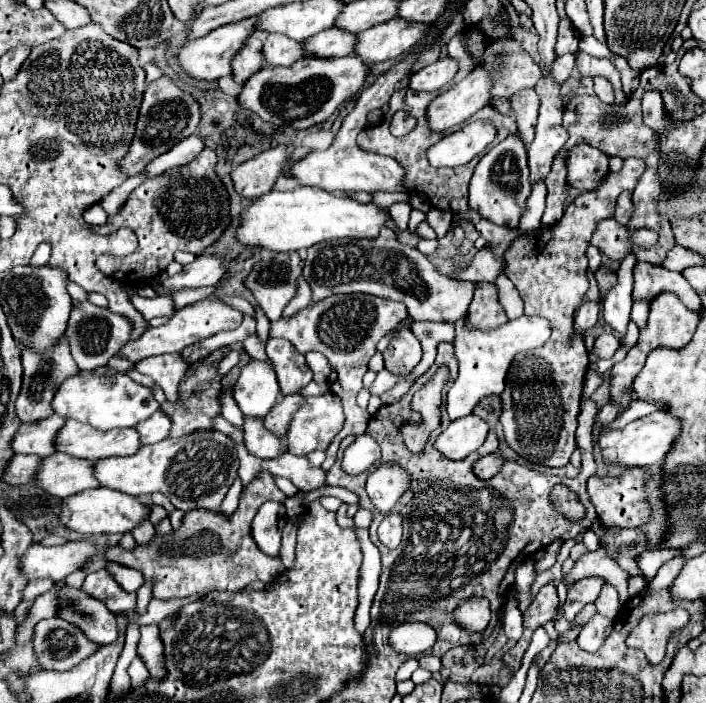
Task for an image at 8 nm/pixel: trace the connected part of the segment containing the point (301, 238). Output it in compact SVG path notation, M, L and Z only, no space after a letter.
M295 187L289 191L269 191L241 213L237 241L245 247L269 251L299 251L327 239L375 239L389 215L381 213L375 203L363 205L345 195L333 195L319 187Z

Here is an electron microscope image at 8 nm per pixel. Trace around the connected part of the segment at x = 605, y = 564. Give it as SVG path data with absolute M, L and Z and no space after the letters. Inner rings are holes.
M599 547L597 551L589 553L589 555L579 557L579 561L575 563L575 567L571 569L571 573L569 573L569 577L565 581L569 585L569 583L573 583L577 579L591 577L591 575L603 577L607 583L611 583L617 589L621 603L625 603L629 599L627 581L629 581L631 575L627 571L623 571L623 569L617 569L615 559L609 557L609 553L603 547Z

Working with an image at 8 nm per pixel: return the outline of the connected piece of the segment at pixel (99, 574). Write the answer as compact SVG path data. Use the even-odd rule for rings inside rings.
M93 571L87 575L85 583L83 583L83 591L87 589L89 595L93 595L95 599L103 601L107 608L112 612L130 610L136 608L136 593L127 593L123 591L117 581L105 571Z

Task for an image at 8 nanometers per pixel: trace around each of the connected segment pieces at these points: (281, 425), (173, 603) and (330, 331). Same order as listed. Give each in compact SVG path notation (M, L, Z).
M301 395L281 397L279 403L275 403L275 407L263 419L265 429L271 431L275 437L285 437L287 435L287 429L289 429L289 423L293 419L293 413L299 407L303 407L303 397Z
M191 595L185 599L151 599L147 613L143 613L139 617L139 625L151 625L151 623L161 623L165 617L173 615L175 611L179 611L181 607L185 607L187 603L191 603L193 599L197 599L199 595Z
M333 295L327 297L301 313L297 313L291 319L279 319L271 323L271 337L285 337L289 339L299 353L307 351L319 351L327 357L331 367L331 391L343 401L345 411L345 423L343 429L335 435L331 445L327 447L327 459L323 463L323 469L331 469L331 465L337 461L339 443L347 435L361 435L367 429L369 415L365 409L359 409L355 397L363 389L363 375L367 371L367 363L371 355L377 351L379 339L383 339L387 333L395 331L401 321L407 319L407 309L403 303L395 303L389 299L381 299L375 295Z

